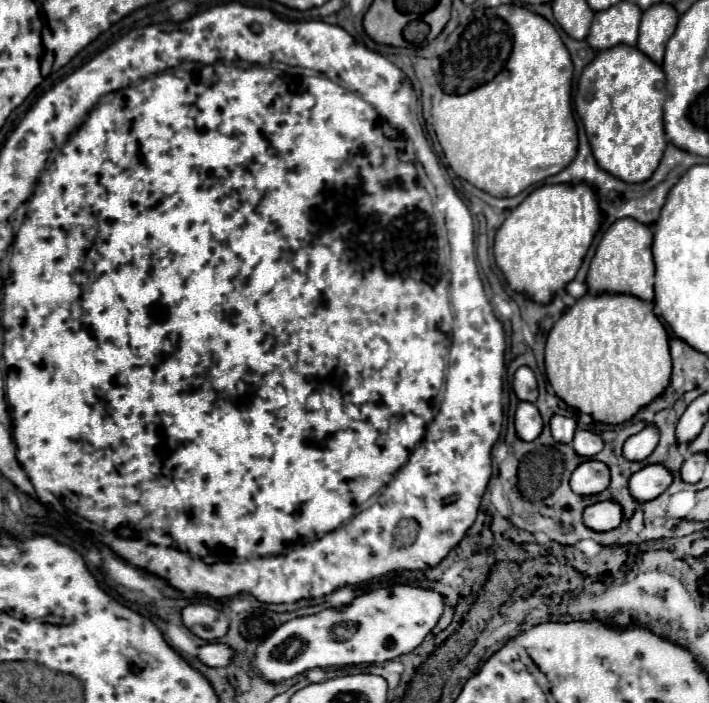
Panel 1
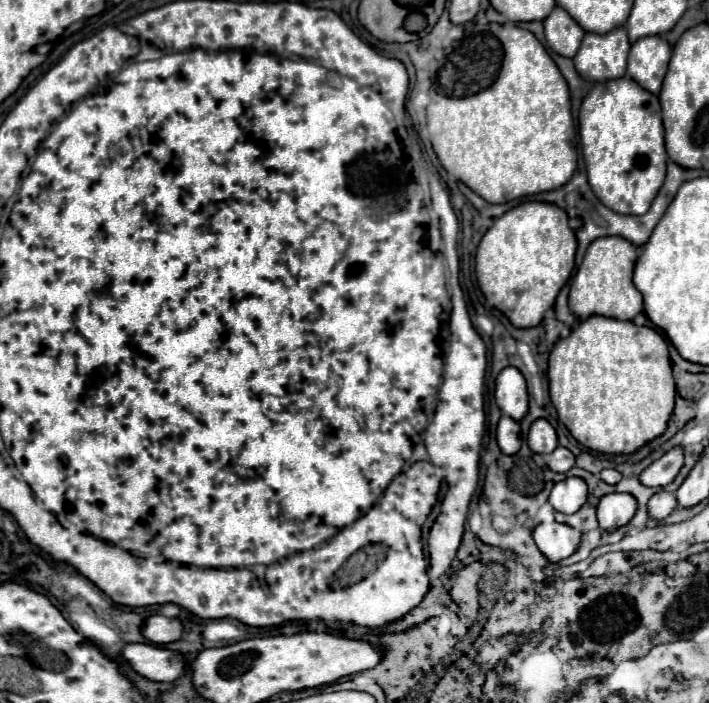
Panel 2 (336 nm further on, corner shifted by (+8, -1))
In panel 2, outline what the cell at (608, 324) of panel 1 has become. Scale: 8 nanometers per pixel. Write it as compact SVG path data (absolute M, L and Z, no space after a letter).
M592 315L578 321L568 337L556 341L548 359L550 399L560 421L572 437L588 449L602 453L634 453L644 443L662 435L674 409L674 377L664 337L652 327L638 327L632 321Z

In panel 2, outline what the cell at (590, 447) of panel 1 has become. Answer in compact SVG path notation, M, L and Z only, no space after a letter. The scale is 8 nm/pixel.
M558 445L556 451L548 455L548 467L556 473L566 473L568 469L574 467L574 463L576 463L576 457L572 455L570 449L566 449L562 445Z

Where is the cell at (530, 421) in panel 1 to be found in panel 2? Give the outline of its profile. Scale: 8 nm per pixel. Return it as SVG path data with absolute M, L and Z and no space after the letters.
M502 415L496 431L498 445L502 453L514 455L520 449L520 425L514 419L508 419L508 415Z

